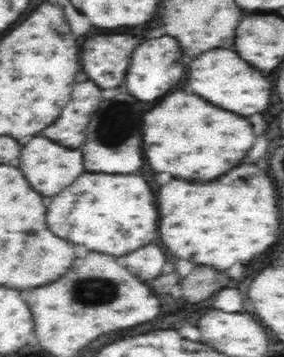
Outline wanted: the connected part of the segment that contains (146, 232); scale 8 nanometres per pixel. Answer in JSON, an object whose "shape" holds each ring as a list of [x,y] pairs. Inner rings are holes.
{"shape":[[[81,174],[71,186],[51,198],[47,224],[51,232],[73,244],[85,244],[89,250],[107,254],[127,254],[119,256],[119,260],[141,280],[157,278],[167,264],[165,252],[151,244],[159,242],[157,198],[153,188],[139,174]]]}

